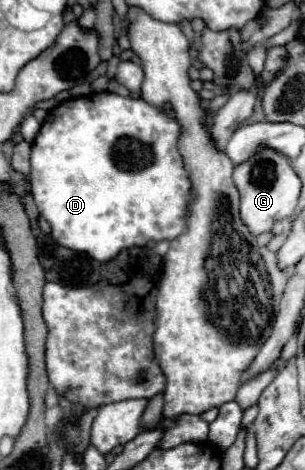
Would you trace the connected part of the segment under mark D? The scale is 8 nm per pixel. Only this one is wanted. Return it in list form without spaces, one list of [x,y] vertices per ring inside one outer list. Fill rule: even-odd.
[[[92,93],[88,97],[78,97],[78,99],[70,99],[60,103],[56,109],[52,109],[46,117],[46,121],[42,123],[42,129],[38,133],[38,137],[34,139],[32,145],[32,157],[30,157],[30,165],[32,165],[32,197],[34,203],[38,207],[38,213],[50,223],[52,227],[52,237],[58,241],[58,245],[68,247],[72,251],[78,253],[88,253],[92,259],[96,261],[108,261],[112,257],[116,257],[120,251],[124,249],[132,249],[132,247],[148,247],[150,243],[158,243],[164,239],[174,239],[180,233],[186,231],[186,203],[190,199],[190,177],[186,177],[186,169],[182,163],[182,155],[178,151],[178,135],[180,135],[180,125],[176,123],[170,105],[166,105],[164,109],[156,109],[152,105],[148,105],[142,99],[132,99],[132,97],[122,97],[118,93]]]

